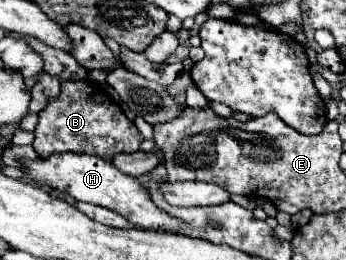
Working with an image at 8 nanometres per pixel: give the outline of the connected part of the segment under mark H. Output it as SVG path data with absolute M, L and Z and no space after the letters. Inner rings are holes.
M65 153L65 155L53 155L47 159L37 159L37 161L23 161L29 167L29 177L35 179L41 185L49 185L53 189L59 189L63 193L73 195L77 201L87 201L93 205L107 207L119 215L123 215L127 221L141 229L149 231L179 231L181 229L181 219L169 215L167 211L159 209L147 187L139 183L135 177L125 175L113 167L111 161L97 159L95 155L77 155L77 153Z

